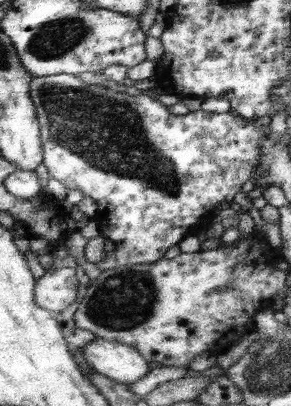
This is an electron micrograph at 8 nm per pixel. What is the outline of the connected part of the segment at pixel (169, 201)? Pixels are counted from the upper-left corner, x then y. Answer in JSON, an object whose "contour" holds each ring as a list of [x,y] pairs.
{"contour":[[[55,74],[52,76],[33,76],[30,79],[29,89],[33,99],[33,105],[37,109],[37,121],[41,127],[41,140],[44,148],[44,166],[48,169],[50,178],[56,178],[58,182],[62,182],[67,190],[80,190],[88,198],[92,198],[98,203],[99,211],[92,220],[98,224],[100,235],[114,243],[114,251],[106,253],[96,262],[101,272],[111,271],[115,267],[128,264],[150,264],[157,263],[157,260],[164,258],[164,254],[168,252],[168,248],[176,246],[186,232],[206,214],[206,210],[216,209],[218,202],[230,203],[234,194],[240,192],[242,184],[248,182],[253,177],[254,171],[259,165],[259,140],[266,137],[261,126],[267,126],[271,122],[270,116],[262,116],[258,119],[236,118],[232,115],[232,111],[224,113],[211,113],[202,109],[192,111],[184,116],[176,116],[172,114],[168,107],[158,100],[148,95],[138,95],[134,97],[127,93],[106,89],[102,85],[89,84],[83,81],[79,75],[71,74]]]}

